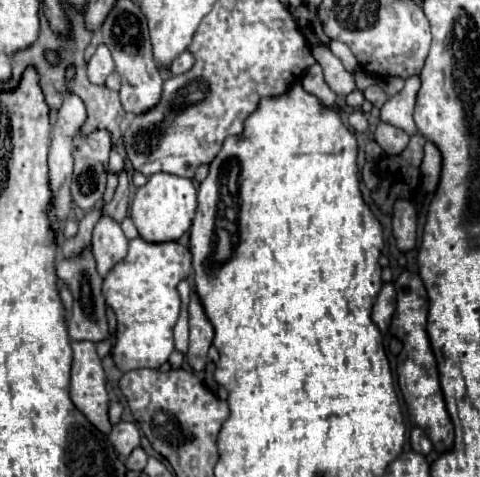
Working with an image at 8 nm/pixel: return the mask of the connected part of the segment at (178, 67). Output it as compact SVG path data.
M183 52L181 56L177 56L177 60L171 66L171 74L183 74L187 70L191 70L195 64L195 56L191 52Z

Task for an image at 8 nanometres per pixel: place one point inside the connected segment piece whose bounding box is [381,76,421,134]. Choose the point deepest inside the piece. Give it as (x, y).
(398, 110)

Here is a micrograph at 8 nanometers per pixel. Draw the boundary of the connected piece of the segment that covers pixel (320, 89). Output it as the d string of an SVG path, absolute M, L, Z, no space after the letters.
M313 64L307 68L307 72L303 74L301 78L301 84L303 88L313 94L321 104L325 106L333 106L335 104L335 92L325 84L323 80L323 72L321 72L321 66L319 64Z

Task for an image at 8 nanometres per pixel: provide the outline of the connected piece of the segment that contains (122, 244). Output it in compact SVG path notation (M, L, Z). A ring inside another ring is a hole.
M107 214L97 220L91 246L97 260L97 272L101 272L101 276L105 276L109 268L113 268L113 264L117 264L117 260L123 260L127 254L127 238L119 222Z

